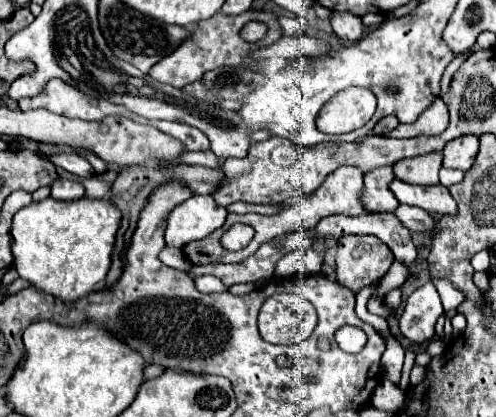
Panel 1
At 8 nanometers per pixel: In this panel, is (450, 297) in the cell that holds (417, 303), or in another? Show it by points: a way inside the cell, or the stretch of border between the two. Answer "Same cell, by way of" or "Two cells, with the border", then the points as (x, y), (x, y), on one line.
Two cells, with the border (432, 280), (432, 282), (435, 284), (435, 287), (437, 288), (437, 291), (439, 292), (441, 303), (443, 304), (443, 307), (445, 308), (446, 312)

